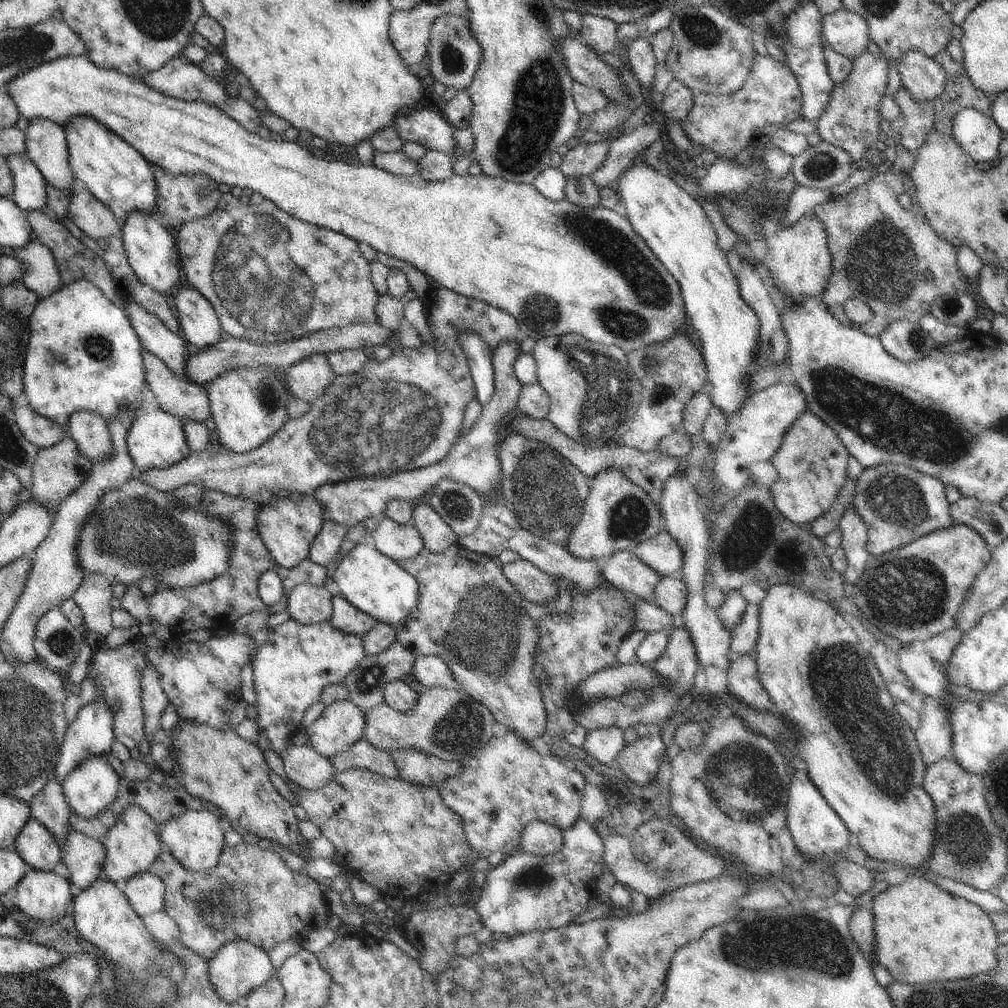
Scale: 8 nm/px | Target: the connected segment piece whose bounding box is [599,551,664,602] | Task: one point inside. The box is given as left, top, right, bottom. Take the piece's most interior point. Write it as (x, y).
(624, 570)

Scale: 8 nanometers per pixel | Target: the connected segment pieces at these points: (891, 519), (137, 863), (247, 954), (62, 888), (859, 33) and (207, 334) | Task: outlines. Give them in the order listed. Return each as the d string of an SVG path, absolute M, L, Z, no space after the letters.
M884 463L866 467L857 478L853 507L867 526L865 545L872 558L954 524L945 490L946 486L939 478L906 465Z
M129 804L105 834L102 876L122 885L139 872L149 871L164 848L159 835L160 830L161 826L157 825L141 806Z
M234 939L224 944L209 960L208 974L212 988L228 1004L236 1003L238 998L247 996L252 989L267 981L276 969L272 967L268 953L263 948L242 939Z
M29 867L15 887L14 902L30 918L56 923L74 910L69 880L54 871Z
M843 6L822 19L821 32L838 54L851 60L868 48L868 23L857 12L846 10Z
M184 285L170 298L179 318L180 334L189 345L189 354L216 344L221 327L213 304L192 285Z

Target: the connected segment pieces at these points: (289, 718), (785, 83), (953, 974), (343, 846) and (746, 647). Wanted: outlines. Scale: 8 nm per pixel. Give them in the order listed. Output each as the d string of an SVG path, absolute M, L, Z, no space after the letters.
M289 619L267 632L268 638L257 651L252 660L252 670L255 677L256 707L258 716L256 722L260 731L264 731L270 739L269 748L282 755L293 744L291 736L301 728L300 720L304 712L319 701L325 686L341 683L367 655L364 652L363 636L346 634L335 629L328 621L318 624L303 625L297 620Z
M773 51L762 56L756 55L752 68L750 69L746 82L736 92L727 95L696 94L693 99L693 107L686 120L681 123L684 132L701 149L712 149L719 155L719 158L734 158L746 145L753 144L750 136L757 128L762 128L769 124L779 124L786 127L793 120L801 117L801 106L803 94L799 87L797 76L792 72L790 66L780 60Z
M911 872L903 882L891 885L875 896L872 909L875 924L874 961L879 963L896 982L924 984L958 980L992 970L997 965L998 932L993 918L982 908L963 897L952 895L930 879Z
M353 768L339 772L322 788L310 790L299 786L298 804L320 828L322 836L335 846L334 858L344 871L368 882L383 897L410 901L445 888L453 874L465 866L472 852L462 817L443 803L438 788L419 787L400 778L386 778L368 769Z
M749 604L742 620L731 630L731 650L740 655L754 654L760 632L760 605Z

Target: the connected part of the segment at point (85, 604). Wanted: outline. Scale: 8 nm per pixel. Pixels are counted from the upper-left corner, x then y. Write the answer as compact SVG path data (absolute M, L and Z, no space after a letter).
M93 572L83 578L78 590L73 594L74 602L83 614L84 627L90 631L108 636L113 624L110 614L110 600L113 596L113 581L102 573Z

